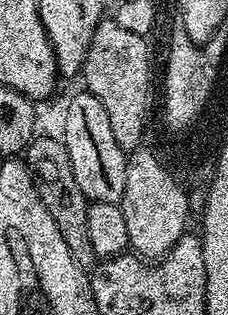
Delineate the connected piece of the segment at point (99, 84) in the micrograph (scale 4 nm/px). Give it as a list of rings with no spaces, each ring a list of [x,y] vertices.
[[[101,20],[92,32],[82,63],[82,79],[87,93],[102,100],[114,140],[125,152],[141,145],[144,125],[148,122],[148,97],[152,94],[152,58],[148,55],[149,39],[142,34],[126,32],[115,20]]]

